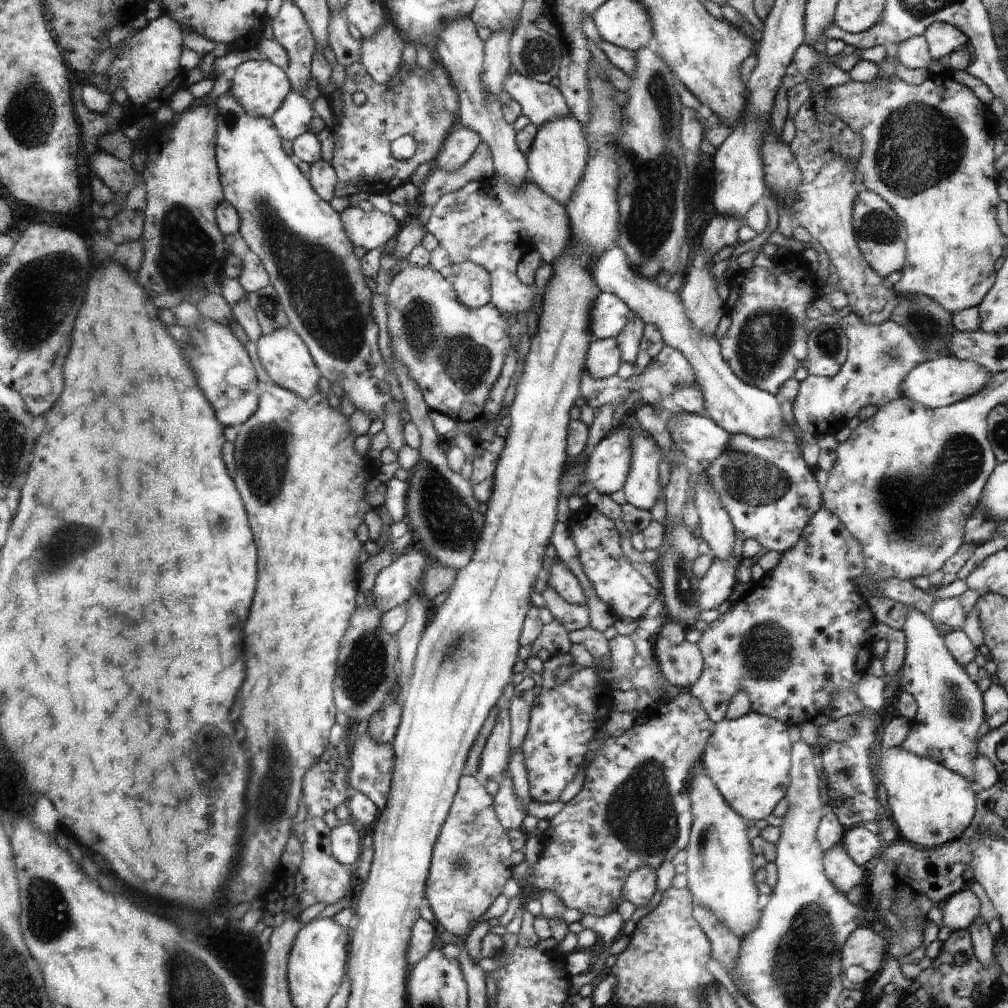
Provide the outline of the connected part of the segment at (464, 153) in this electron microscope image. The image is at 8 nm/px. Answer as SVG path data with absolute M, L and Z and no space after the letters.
M460 122L450 130L448 138L442 144L442 150L433 164L433 168L456 170L466 164L466 160L480 144L480 136L469 128L464 128Z

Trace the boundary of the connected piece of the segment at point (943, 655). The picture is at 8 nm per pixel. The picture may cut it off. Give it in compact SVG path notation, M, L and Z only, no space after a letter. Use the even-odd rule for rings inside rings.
M908 608L903 632L906 652L900 670L900 689L914 696L917 713L900 748L920 758L928 758L946 765L952 772L957 772L962 778L969 780L977 794L982 788L974 782L972 758L978 728L985 717L985 710L982 710L982 694L978 686L968 678L962 665L954 660L953 654L946 648L945 638L939 634L925 613L916 608Z

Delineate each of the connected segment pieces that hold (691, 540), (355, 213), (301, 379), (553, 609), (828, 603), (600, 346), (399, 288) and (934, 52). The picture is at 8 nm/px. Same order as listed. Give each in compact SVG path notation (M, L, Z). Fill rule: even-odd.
M683 520L666 526L665 540L666 554L662 562L662 572L659 574L662 582L660 590L663 594L664 613L668 619L689 628L700 616L700 592L698 592L700 578L694 574L693 564L699 555L698 546L701 542L696 540Z
M350 206L342 212L342 224L353 245L368 251L392 241L398 232L398 222L390 214L376 209L366 212Z
M278 328L274 332L262 334L258 338L257 351L260 364L266 370L266 374L270 376L270 382L302 398L308 398L317 392L318 382L320 382L319 368L316 368L317 363L313 360L309 346L292 328Z
M552 587L542 592L544 604L554 619L558 620L568 632L590 627L590 615L587 604L570 604Z
M820 508L816 514L814 514L813 518L809 520L808 526L805 527L805 530L802 532L801 540L798 540L798 543L792 547L789 548L788 551L782 553L782 557L780 558L780 561L778 564L768 572L766 572L766 575L762 576L762 580L760 582L756 582L756 588L752 589L748 596L744 596L741 600L734 603L734 605L731 605L730 608L724 613L720 614L718 618L714 621L712 621L710 624L708 624L708 628L702 632L702 637L697 643L698 648L700 649L700 652L702 653L703 658L703 669L700 673L700 678L694 682L694 686L690 687L689 692L692 693L698 700L700 701L700 704L702 705L702 708L705 708L706 714L710 717L711 721L714 721L715 723L725 718L725 712L728 710L728 706L730 706L730 700L732 700L732 696L736 694L736 692L746 692L748 694L748 700L750 700L750 711L749 712L757 712L758 714L762 714L762 716L769 716L772 718L772 720L779 720L782 721L782 724L790 724L792 725L799 725L804 724L808 722L812 722L813 720L818 720L818 716L826 716L824 712L826 712L827 708L830 708L830 704L834 704L834 698L839 698L838 696L834 696L834 693L836 691L842 690L850 690L854 691L856 688L856 684L860 682L860 678L867 675L866 666L870 663L870 660L872 660L872 644L868 644L868 640L870 640L870 634L868 634L868 628L872 628L874 624L877 623L877 618L874 616L873 612L870 610L870 606L867 602L867 599L856 591L855 588L857 587L857 580L861 578L862 575L864 575L866 572L866 562L864 562L864 554L862 554L862 546L858 544L858 540L846 530L846 526L842 524L840 520L838 520L837 516L834 516L832 512L828 512L826 508ZM862 656L862 666L863 668L858 668L858 672L856 672L856 662L858 662L858 658Z
M615 338L595 339L590 343L587 372L594 378L608 378L616 375L622 364L620 347Z
M430 265L397 272L386 298L390 345L410 370L430 412L440 412L457 423L484 415L506 356L514 351L514 336L500 311L492 302L474 309L462 304L452 282Z
M940 21L929 27L929 30L924 34L924 38L928 42L930 56L932 56L933 60L946 57L968 42L964 32L960 32L958 28Z

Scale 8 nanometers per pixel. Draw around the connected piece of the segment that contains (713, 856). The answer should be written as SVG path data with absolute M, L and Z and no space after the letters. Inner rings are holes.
M703 763L692 768L689 799L692 801L694 819L689 846L685 848L687 888L693 900L712 910L714 916L720 918L730 932L740 934L739 938L742 939L758 926L762 914L758 908L758 888L754 884L752 868L754 854L746 836L746 824L730 808L729 801L716 788Z

